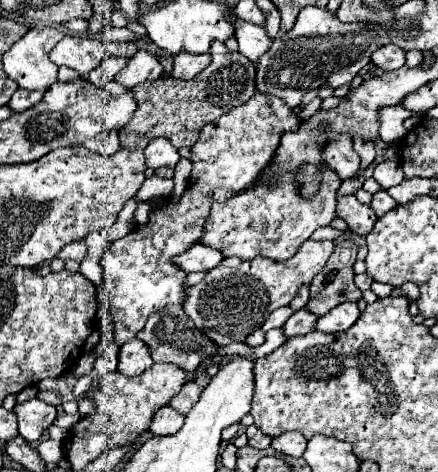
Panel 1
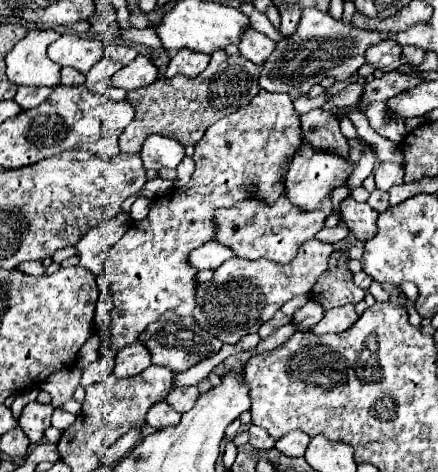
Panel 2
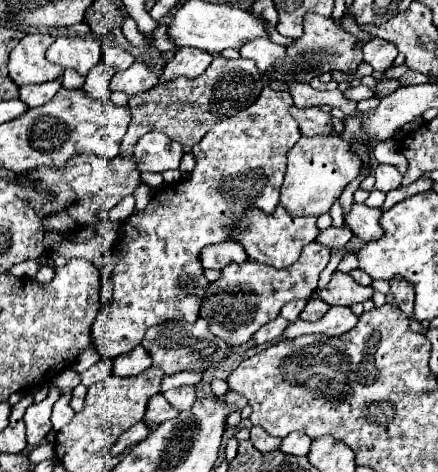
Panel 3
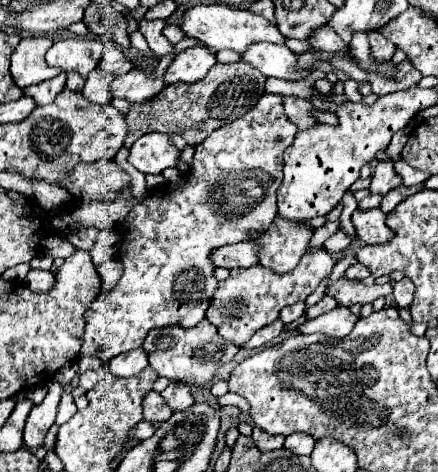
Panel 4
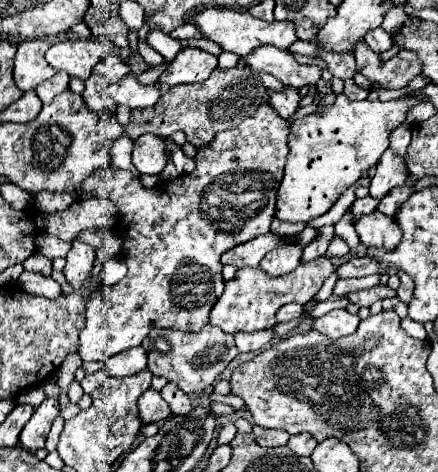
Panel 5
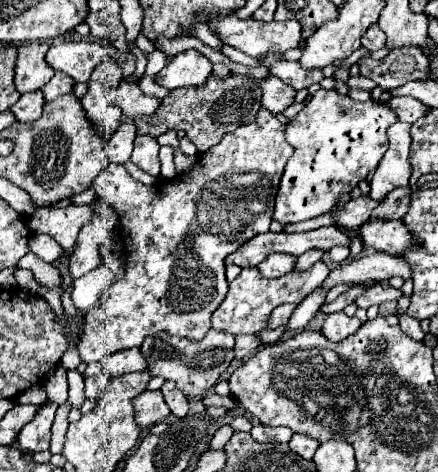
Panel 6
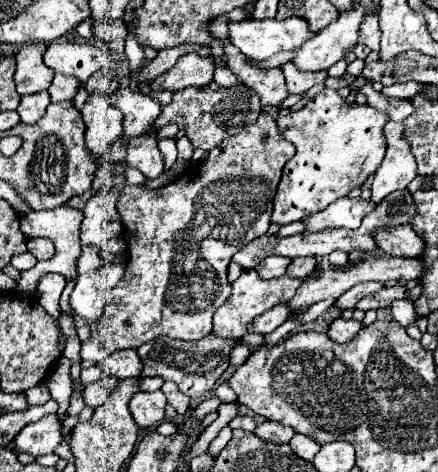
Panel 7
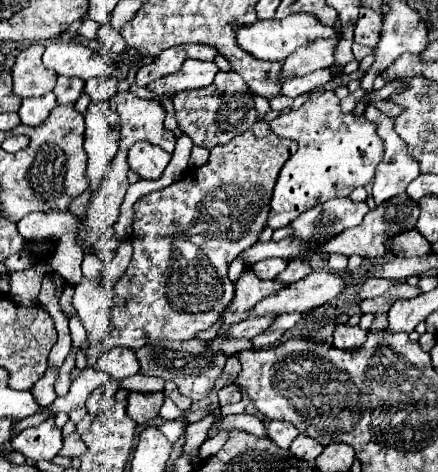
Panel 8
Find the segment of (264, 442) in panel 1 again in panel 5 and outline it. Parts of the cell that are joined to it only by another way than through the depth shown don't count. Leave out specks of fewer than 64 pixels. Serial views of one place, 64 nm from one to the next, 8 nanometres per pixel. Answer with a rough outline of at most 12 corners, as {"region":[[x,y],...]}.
{"region":[[254,426],[256,442],[264,448],[284,446],[290,438],[284,430]]}

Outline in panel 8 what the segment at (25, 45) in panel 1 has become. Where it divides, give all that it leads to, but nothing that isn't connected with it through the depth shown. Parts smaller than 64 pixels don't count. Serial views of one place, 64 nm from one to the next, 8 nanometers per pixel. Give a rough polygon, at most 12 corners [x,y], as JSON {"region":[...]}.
{"region":[[42,44],[16,56],[16,96],[52,92],[56,72],[44,68]]}

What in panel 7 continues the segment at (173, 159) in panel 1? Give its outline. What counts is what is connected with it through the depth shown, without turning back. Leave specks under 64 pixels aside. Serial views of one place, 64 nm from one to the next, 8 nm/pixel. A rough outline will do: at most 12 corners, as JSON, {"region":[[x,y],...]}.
{"region":[[156,138],[130,140],[126,162],[146,178],[164,172]]}

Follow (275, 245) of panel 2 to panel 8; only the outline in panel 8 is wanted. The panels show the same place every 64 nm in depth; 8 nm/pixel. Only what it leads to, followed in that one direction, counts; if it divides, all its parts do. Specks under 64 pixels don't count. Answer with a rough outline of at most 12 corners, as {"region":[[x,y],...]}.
{"region":[[260,260],[252,270],[260,280],[274,280],[288,260]]}

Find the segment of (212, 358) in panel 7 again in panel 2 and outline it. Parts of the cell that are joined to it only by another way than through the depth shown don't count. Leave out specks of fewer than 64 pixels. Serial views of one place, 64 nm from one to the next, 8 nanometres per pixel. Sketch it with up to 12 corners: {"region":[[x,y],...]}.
{"region":[[164,312],[140,342],[152,364],[186,372],[222,342],[190,316]]}

